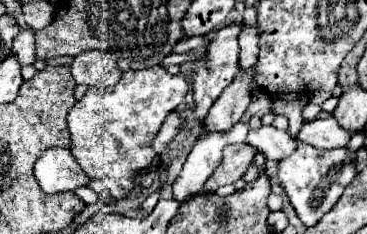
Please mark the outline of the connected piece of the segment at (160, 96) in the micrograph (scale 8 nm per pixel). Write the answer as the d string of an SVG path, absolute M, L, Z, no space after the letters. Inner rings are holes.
M162 65L126 71L114 87L88 87L86 95L68 113L72 155L90 179L106 183L112 199L128 197L136 175L152 167L154 137L188 91L190 83L180 73L170 75Z

